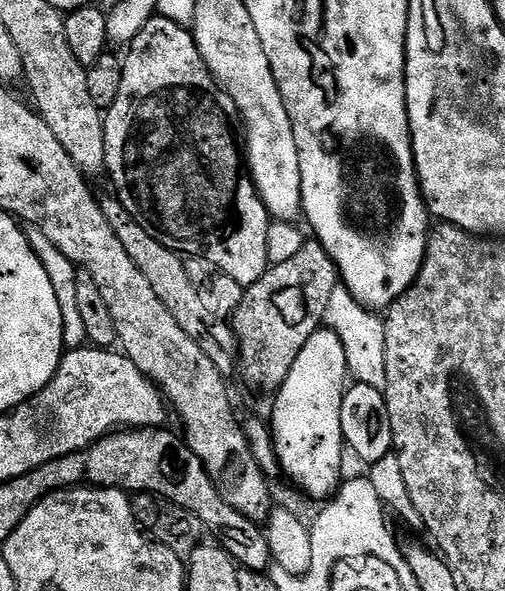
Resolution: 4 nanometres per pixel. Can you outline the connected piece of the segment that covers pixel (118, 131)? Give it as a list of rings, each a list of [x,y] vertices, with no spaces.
[[[154,17],[143,25],[143,29],[128,44],[126,55],[123,55],[123,85],[119,85],[119,97],[115,97],[115,105],[111,105],[105,120],[105,144],[107,145],[107,161],[105,170],[107,179],[113,182],[116,199],[131,213],[147,233],[159,240],[167,249],[176,251],[182,256],[202,255],[209,263],[218,267],[218,272],[224,273],[232,279],[238,288],[249,287],[263,273],[269,270],[271,264],[267,257],[267,229],[271,222],[269,211],[263,205],[263,201],[257,195],[257,186],[253,184],[253,176],[249,174],[247,166],[247,155],[243,150],[243,124],[241,114],[237,111],[235,101],[221,86],[214,81],[213,74],[207,69],[203,57],[199,53],[197,43],[193,39],[192,30],[188,27],[175,25],[175,21],[167,21],[160,17]]]

